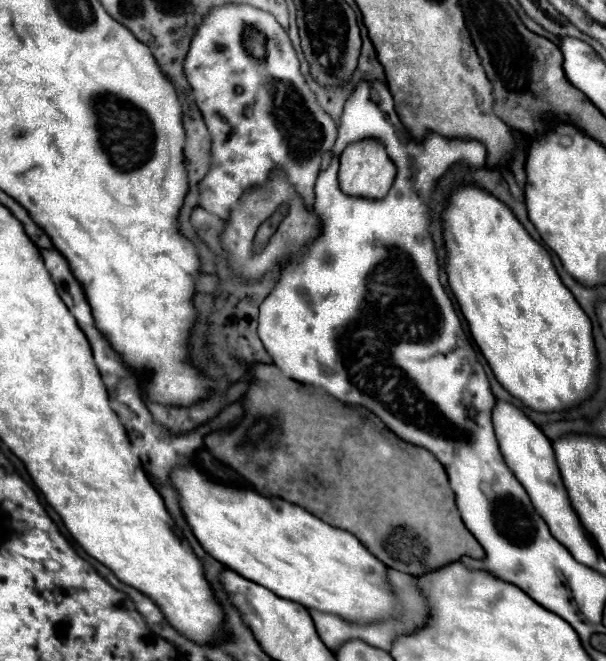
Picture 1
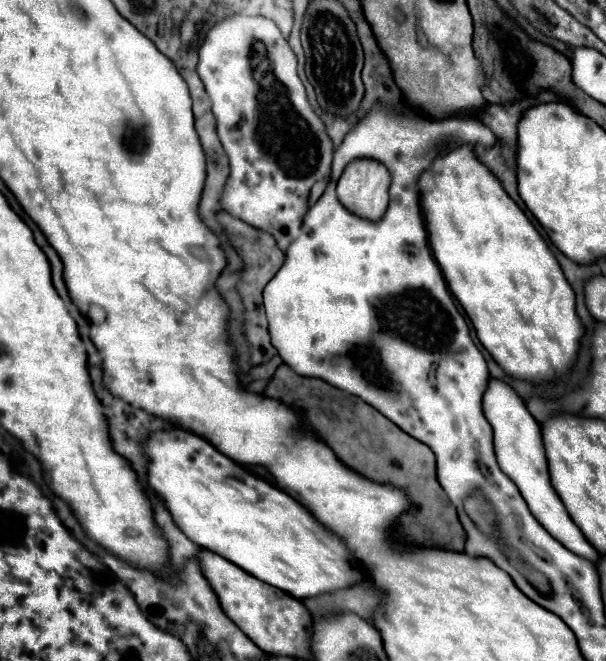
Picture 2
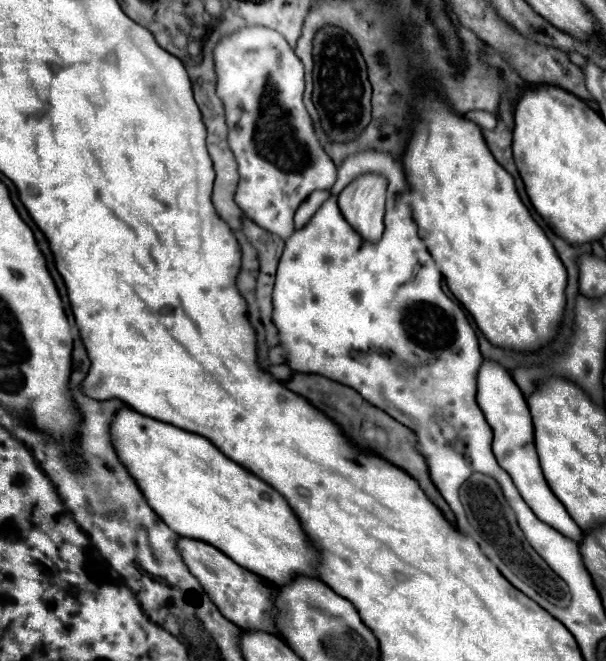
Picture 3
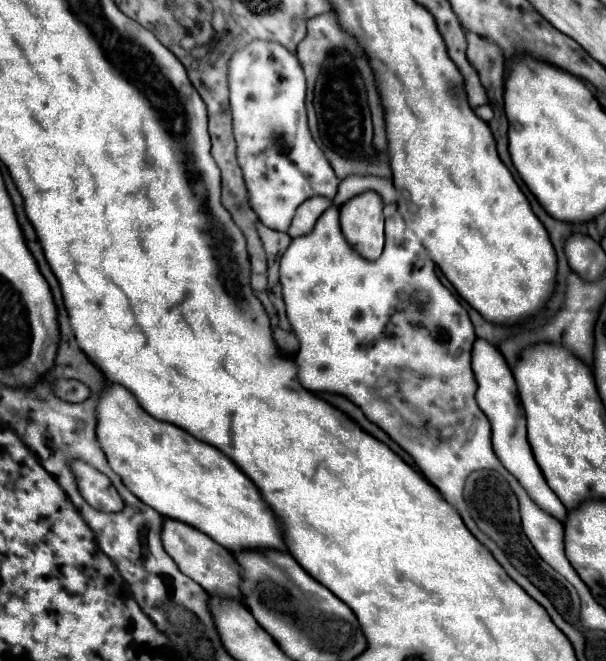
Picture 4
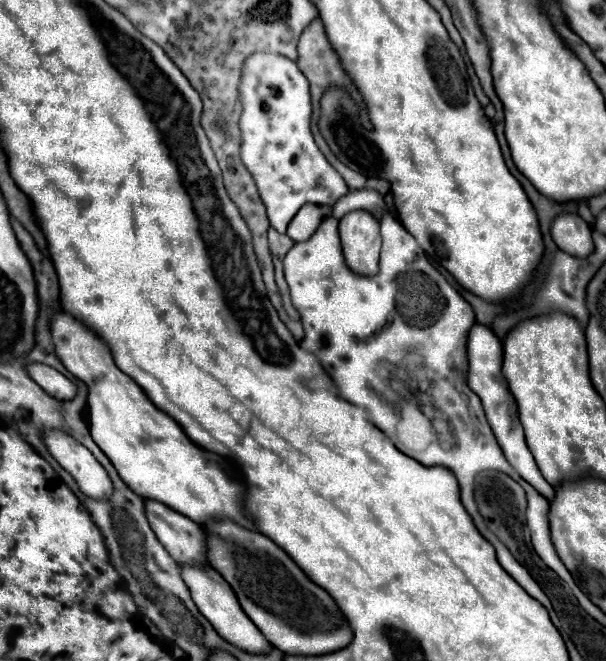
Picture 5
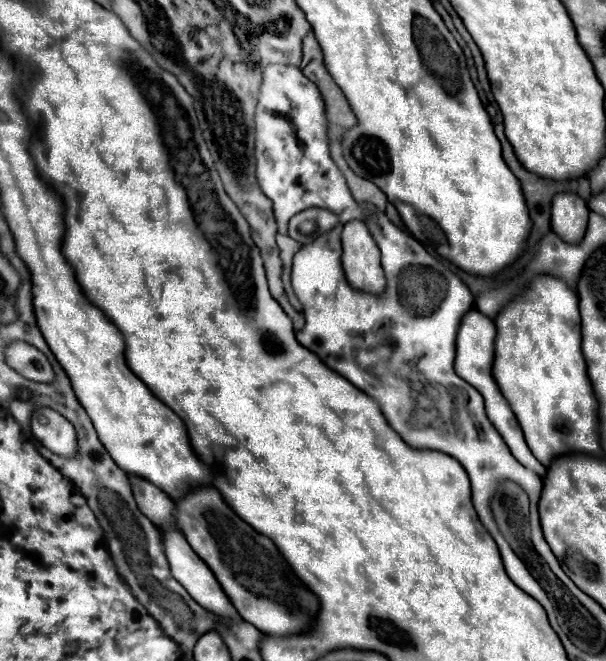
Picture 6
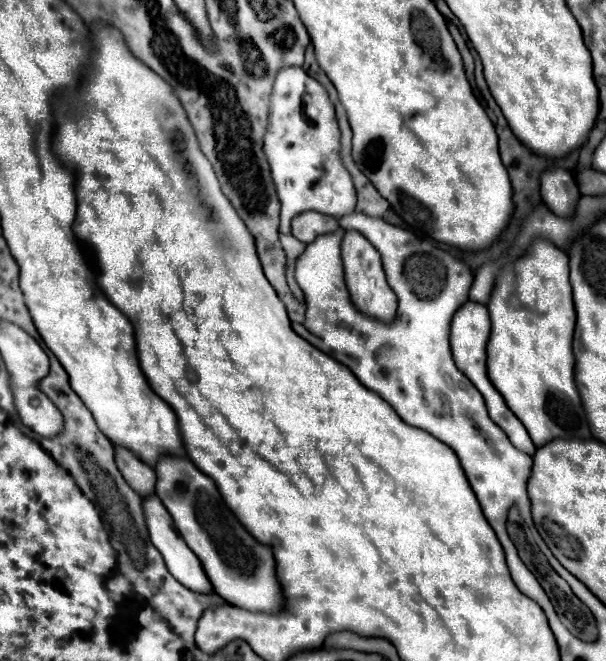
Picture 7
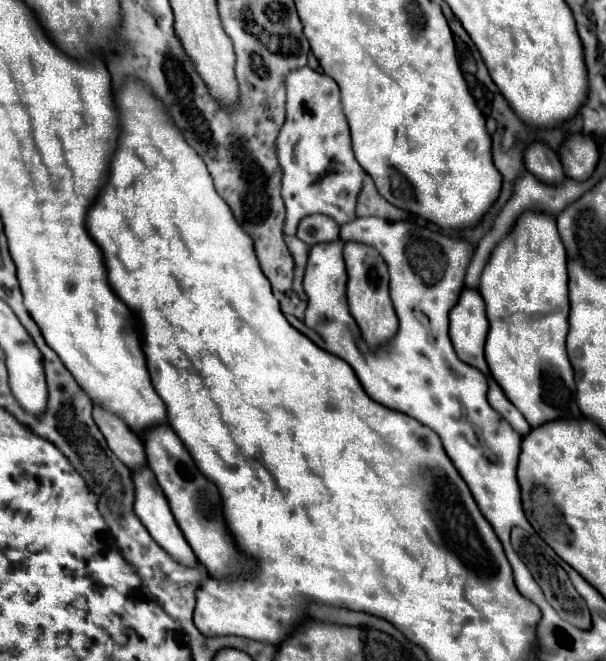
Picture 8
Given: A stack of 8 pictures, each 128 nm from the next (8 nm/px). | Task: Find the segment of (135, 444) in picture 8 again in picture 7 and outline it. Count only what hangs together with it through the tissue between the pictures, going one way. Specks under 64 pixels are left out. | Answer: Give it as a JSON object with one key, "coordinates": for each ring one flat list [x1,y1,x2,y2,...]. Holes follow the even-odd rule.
{"coordinates":[[114,446,116,452,116,464,124,476,124,480,130,484,130,488,140,496,148,498,156,492,156,472,152,468,146,468,144,462,136,460,126,448]]}

